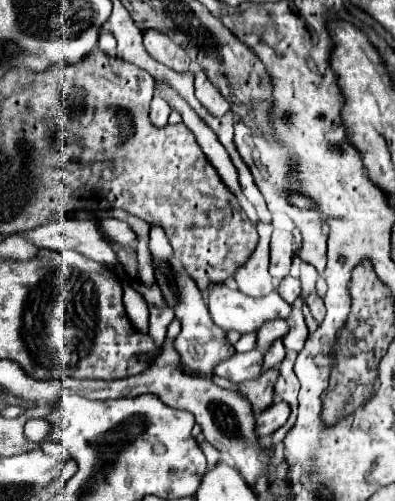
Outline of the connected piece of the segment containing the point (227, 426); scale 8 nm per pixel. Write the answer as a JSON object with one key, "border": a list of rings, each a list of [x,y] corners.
{"border":[[[169,345],[163,349],[163,353],[155,359],[155,363],[137,377],[125,377],[119,381],[83,381],[83,393],[89,395],[89,399],[119,399],[119,397],[139,397],[141,393],[153,393],[165,401],[165,405],[175,409],[185,409],[195,415],[195,421],[203,429],[205,441],[209,441],[213,447],[217,447],[221,453],[229,453],[237,467],[241,469],[241,475],[249,485],[255,483],[257,477],[265,475],[271,463],[271,453],[261,449],[261,443],[255,435],[255,417],[251,411],[251,405],[241,397],[237,391],[221,389],[209,379],[193,379],[181,373],[177,367],[177,351]]]}

